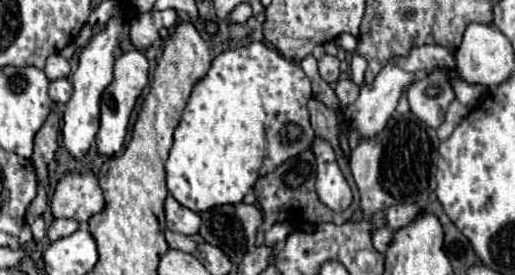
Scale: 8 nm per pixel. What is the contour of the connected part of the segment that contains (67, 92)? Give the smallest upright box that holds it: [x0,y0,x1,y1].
[49,77,73,103]

